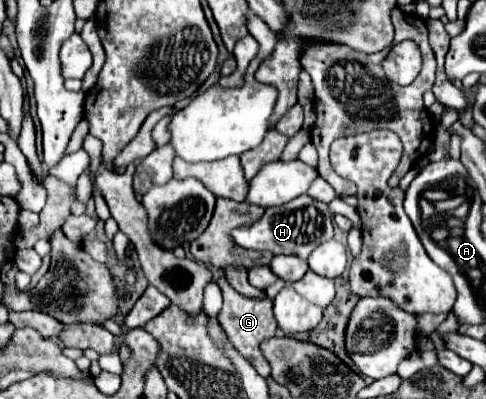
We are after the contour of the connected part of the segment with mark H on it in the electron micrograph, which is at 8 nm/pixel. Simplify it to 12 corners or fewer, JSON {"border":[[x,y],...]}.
{"border":[[300,195],[230,231],[244,249],[296,255],[334,235],[326,203]]}

